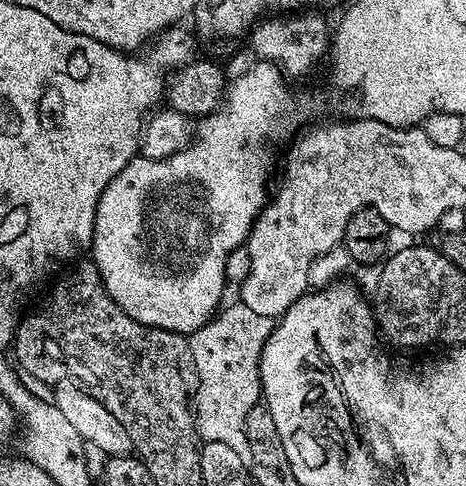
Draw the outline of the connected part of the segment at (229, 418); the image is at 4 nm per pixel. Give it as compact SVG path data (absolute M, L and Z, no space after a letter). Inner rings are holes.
M215 317L189 335L190 351L198 373L198 396L196 399L196 417L198 433L205 441L220 441L242 458L248 454L246 439L246 417L253 406L259 405L262 398L262 378L258 375L258 365L262 359L262 349L268 337L267 331L238 330L238 326L230 318Z

